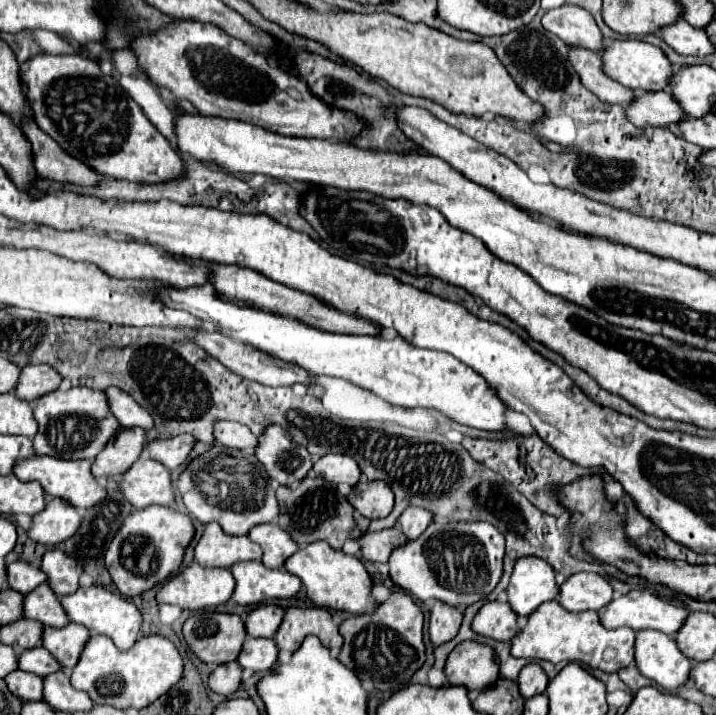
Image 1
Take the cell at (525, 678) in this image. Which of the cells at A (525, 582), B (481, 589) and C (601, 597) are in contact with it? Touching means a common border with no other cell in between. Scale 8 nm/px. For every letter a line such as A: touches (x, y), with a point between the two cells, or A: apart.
A: apart
B: apart
C: apart

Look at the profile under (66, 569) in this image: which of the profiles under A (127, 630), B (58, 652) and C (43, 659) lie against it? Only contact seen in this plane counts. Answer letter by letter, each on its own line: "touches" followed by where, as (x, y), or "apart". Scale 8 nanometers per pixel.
A: touches (70, 592)
B: apart
C: apart

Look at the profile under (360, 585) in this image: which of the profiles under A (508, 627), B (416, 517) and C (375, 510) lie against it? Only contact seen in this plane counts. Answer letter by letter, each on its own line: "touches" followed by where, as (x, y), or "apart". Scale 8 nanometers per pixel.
A: apart
B: apart
C: apart

